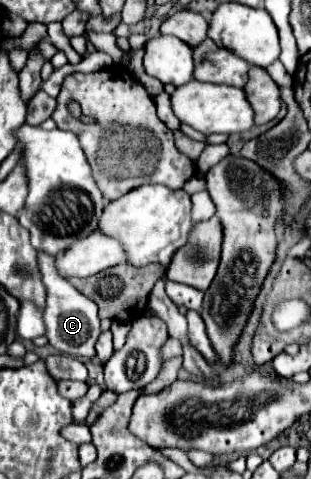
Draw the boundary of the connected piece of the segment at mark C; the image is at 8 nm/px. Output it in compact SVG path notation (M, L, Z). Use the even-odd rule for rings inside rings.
M38 253L38 263L42 269L44 285L48 289L48 301L44 309L44 323L46 323L46 339L48 343L58 351L74 357L84 357L84 359L94 359L96 357L96 339L100 335L100 319L98 319L98 307L94 301L86 299L70 281L64 277L58 277L54 269L54 257L46 253Z

